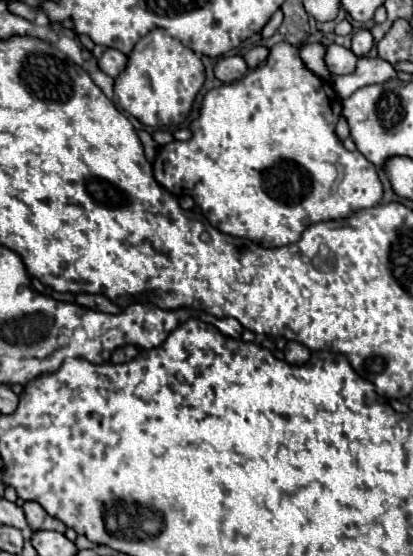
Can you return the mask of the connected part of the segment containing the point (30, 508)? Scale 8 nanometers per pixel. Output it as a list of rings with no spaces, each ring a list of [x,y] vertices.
[[[24,502],[22,510],[24,510],[26,522],[28,522],[28,526],[30,526],[28,532],[34,532],[32,526],[64,526],[60,520],[48,516],[48,514],[42,510],[42,506],[36,504],[36,502]]]

